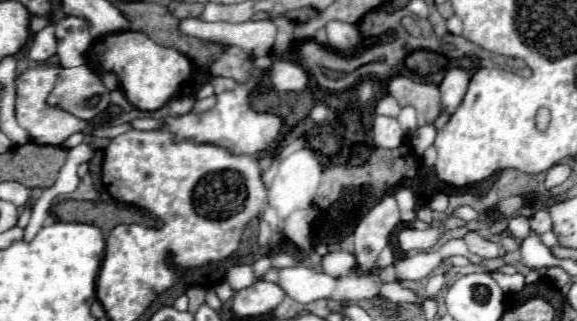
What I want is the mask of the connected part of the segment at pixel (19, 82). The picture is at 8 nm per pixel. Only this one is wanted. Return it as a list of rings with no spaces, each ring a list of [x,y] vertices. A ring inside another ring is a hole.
[[[38,65],[38,67],[26,69],[16,79],[16,119],[20,127],[28,131],[30,139],[38,145],[62,145],[70,135],[84,131],[88,127],[86,121],[72,117],[72,113],[64,113],[64,109],[56,109],[54,105],[48,105],[46,101],[60,69],[62,69],[60,65]]]

